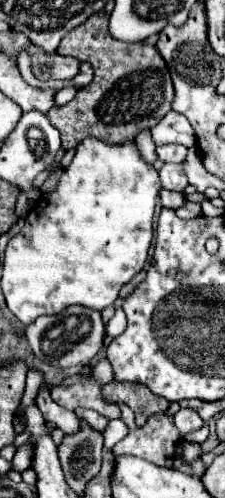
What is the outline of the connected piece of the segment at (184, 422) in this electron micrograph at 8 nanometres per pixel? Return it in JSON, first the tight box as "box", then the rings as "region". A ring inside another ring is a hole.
{"box":[174,408,204,434],"region":[[[180,408],[180,412],[174,416],[174,422],[176,422],[176,428],[182,434],[194,432],[194,430],[198,430],[198,428],[204,426],[204,420],[192,408]]]}

